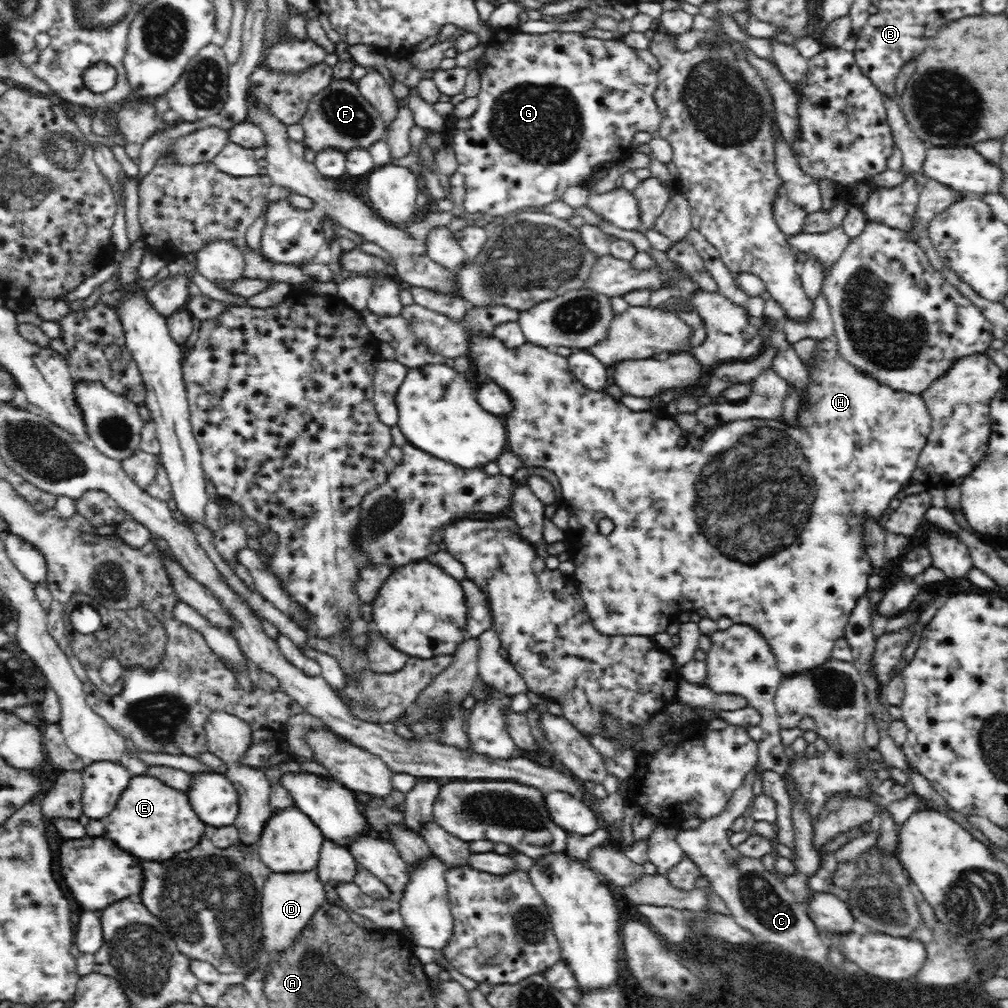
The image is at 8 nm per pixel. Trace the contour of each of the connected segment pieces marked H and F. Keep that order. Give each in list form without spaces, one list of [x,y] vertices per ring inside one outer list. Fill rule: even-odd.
[[[833,334],[821,340],[818,349],[825,353],[822,359],[817,358],[816,352],[816,367],[811,371],[814,388],[810,399],[814,400],[814,410],[810,414],[800,412],[799,427],[788,428],[788,425],[776,420],[738,417],[708,427],[702,436],[696,436],[694,432],[684,432],[674,417],[653,410],[634,411],[609,396],[604,389],[587,388],[570,370],[564,356],[549,352],[542,345],[526,343],[520,348],[509,349],[496,337],[482,337],[472,343],[468,355],[476,357],[478,371],[490,376],[500,387],[508,390],[514,399],[514,416],[506,419],[508,449],[521,461],[523,467],[544,468],[552,472],[560,484],[560,503],[567,510],[570,526],[568,532],[564,530],[564,536],[572,538],[572,550],[576,552],[571,557],[575,566],[571,579],[582,595],[594,626],[602,634],[640,634],[650,637],[664,632],[683,612],[704,610],[706,616],[714,621],[728,617],[734,623],[753,626],[768,641],[782,678],[808,676],[832,658],[835,643],[845,636],[844,627],[854,600],[866,590],[868,576],[873,572],[873,563],[864,547],[862,512],[870,512],[872,516],[881,516],[887,512],[890,500],[895,498],[916,469],[919,453],[931,430],[931,417],[920,395],[896,392],[876,384],[874,379],[850,366],[836,352]],[[604,518],[614,524],[610,534],[600,533],[598,524]]]
[[[332,78],[326,88],[316,92],[299,123],[305,130],[304,144],[314,151],[324,146],[337,146],[344,151],[354,146],[367,148],[376,138],[386,135],[382,117],[374,105],[365,99],[357,83],[349,78]]]

